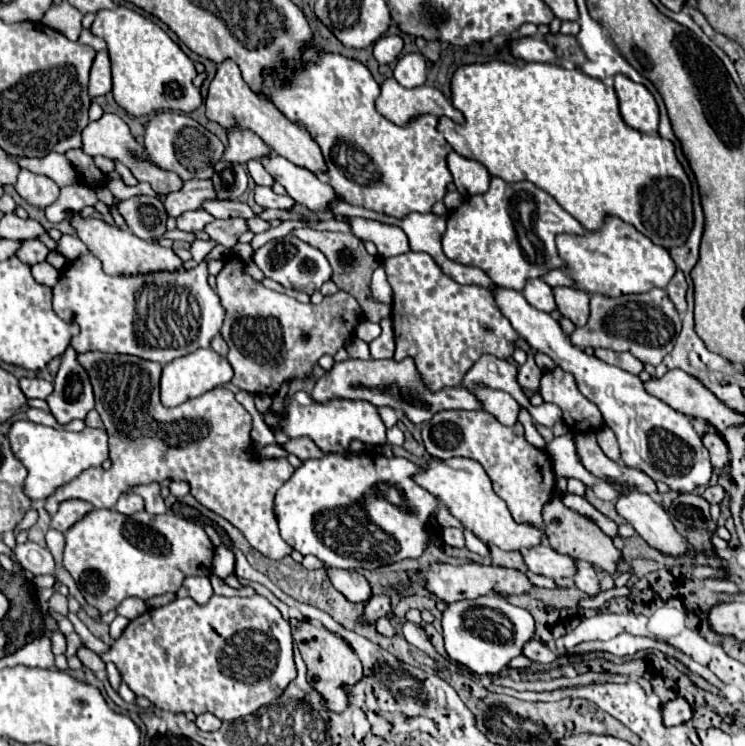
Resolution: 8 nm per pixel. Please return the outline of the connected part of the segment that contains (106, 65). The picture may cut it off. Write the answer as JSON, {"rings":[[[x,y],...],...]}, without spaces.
{"rings":[[[107,50],[97,52],[97,58],[93,60],[91,76],[89,76],[89,96],[105,96],[111,92],[111,62]]]}

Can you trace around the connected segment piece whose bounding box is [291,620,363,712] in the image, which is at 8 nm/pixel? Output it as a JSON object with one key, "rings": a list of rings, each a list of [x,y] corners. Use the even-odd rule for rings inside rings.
{"rings":[[[293,620],[291,624],[293,624],[293,640],[297,642],[297,648],[307,664],[309,684],[313,684],[313,688],[319,690],[319,694],[325,698],[329,710],[343,712],[347,708],[347,696],[345,696],[341,684],[355,684],[363,676],[357,654],[341,636],[329,632],[325,626],[311,624],[311,622],[297,622],[297,620]]]}

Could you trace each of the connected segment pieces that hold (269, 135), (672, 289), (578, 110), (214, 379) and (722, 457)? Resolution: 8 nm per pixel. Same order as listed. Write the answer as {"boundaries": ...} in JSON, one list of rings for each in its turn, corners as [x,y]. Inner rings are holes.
{"boundaries":[[[[231,58],[217,64],[217,74],[209,84],[205,106],[207,106],[207,118],[221,124],[223,128],[225,124],[233,124],[233,120],[237,120],[239,124],[245,124],[245,128],[255,132],[277,154],[285,156],[287,160],[293,160],[293,164],[301,164],[301,168],[309,168],[313,174],[325,170],[321,148],[309,136],[309,132],[301,128],[303,124],[289,120],[281,110],[277,110],[277,106],[265,94],[253,92]]],[[[677,270],[677,272],[675,272],[675,276],[671,278],[671,282],[669,282],[669,286],[667,286],[665,290],[667,290],[667,294],[669,294],[671,302],[675,304],[675,308],[683,314],[683,312],[685,312],[685,308],[687,308],[687,302],[685,302],[687,282],[685,282],[685,276],[683,276],[683,272],[681,272],[681,270]]],[[[493,60],[493,62],[483,62],[483,64],[463,64],[453,72],[451,78],[451,102],[457,110],[463,112],[465,116],[465,124],[455,124],[451,118],[441,116],[437,130],[445,136],[445,140],[453,146],[455,152],[459,152],[465,158],[473,158],[479,160],[491,176],[499,176],[505,182],[519,182],[519,180],[529,180],[533,184],[537,184],[541,190],[545,190],[547,194],[551,194],[559,206],[563,206],[573,218],[577,218],[587,230],[597,230],[601,226],[601,220],[607,214],[613,216],[621,216],[621,220],[625,220],[627,224],[633,224],[639,232],[645,232],[645,236],[649,236],[655,244],[661,244],[663,248],[671,250],[677,248],[681,244],[685,244],[691,228],[693,228],[693,208],[691,208],[691,182],[685,174],[685,170],[681,168],[681,164],[675,158],[673,152],[673,144],[669,140],[663,140],[661,136],[649,136],[643,134],[639,130],[629,128],[623,118],[619,116],[619,102],[617,102],[617,94],[611,86],[605,86],[601,80],[595,80],[587,74],[583,74],[579,68],[573,70],[565,70],[557,64],[549,64],[549,62],[529,62],[523,66],[517,64],[509,64],[509,62],[501,62],[501,60]]],[[[199,348],[187,356],[181,356],[173,362],[169,362],[163,368],[163,376],[161,376],[161,402],[165,406],[177,406],[183,404],[189,398],[201,396],[207,390],[213,390],[221,384],[227,384],[233,378],[233,368],[229,364],[227,358],[219,356],[215,350],[211,348]]],[[[713,430],[705,432],[703,434],[703,444],[709,450],[711,462],[713,462],[715,468],[721,468],[721,466],[725,466],[729,462],[729,448],[727,448],[727,444],[721,438],[719,432],[713,432]]]]}

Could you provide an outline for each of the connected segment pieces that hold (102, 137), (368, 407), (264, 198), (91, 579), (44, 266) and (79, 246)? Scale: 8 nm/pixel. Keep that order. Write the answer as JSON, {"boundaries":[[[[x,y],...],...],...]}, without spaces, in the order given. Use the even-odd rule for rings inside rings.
{"boundaries":[[[[103,114],[101,120],[89,122],[89,128],[85,128],[83,132],[83,152],[89,156],[105,156],[123,162],[139,182],[149,182],[157,194],[169,194],[183,186],[183,182],[177,180],[173,172],[161,172],[161,168],[153,168],[153,164],[145,160],[145,150],[141,148],[141,144],[135,142],[135,138],[129,132],[129,126],[115,114]]],[[[295,392],[285,398],[285,414],[279,420],[281,432],[289,438],[307,436],[311,438],[323,452],[345,452],[353,440],[359,440],[369,446],[385,446],[387,444],[387,428],[381,422],[377,406],[361,400],[343,400],[333,398],[327,402],[315,402],[307,392]]],[[[255,186],[255,202],[261,206],[261,208],[285,208],[289,210],[295,200],[291,196],[277,196],[269,186]]],[[[93,508],[87,512],[79,522],[75,522],[65,532],[65,552],[63,564],[73,576],[75,584],[79,586],[81,594],[89,604],[93,604],[101,614],[115,610],[125,598],[137,596],[149,600],[159,594],[177,592],[187,576],[207,576],[211,574],[213,562],[213,544],[205,530],[173,512],[151,516],[149,512],[141,510],[131,516],[125,516],[117,510],[97,510]]],[[[41,262],[41,264],[35,264],[33,268],[33,278],[39,282],[39,284],[45,284],[45,286],[53,286],[57,282],[57,276],[59,276],[59,270],[55,270],[49,262]]],[[[61,236],[57,240],[57,248],[55,248],[61,256],[65,256],[67,260],[75,260],[77,256],[83,256],[87,250],[87,246],[77,238],[77,236]]]]}

